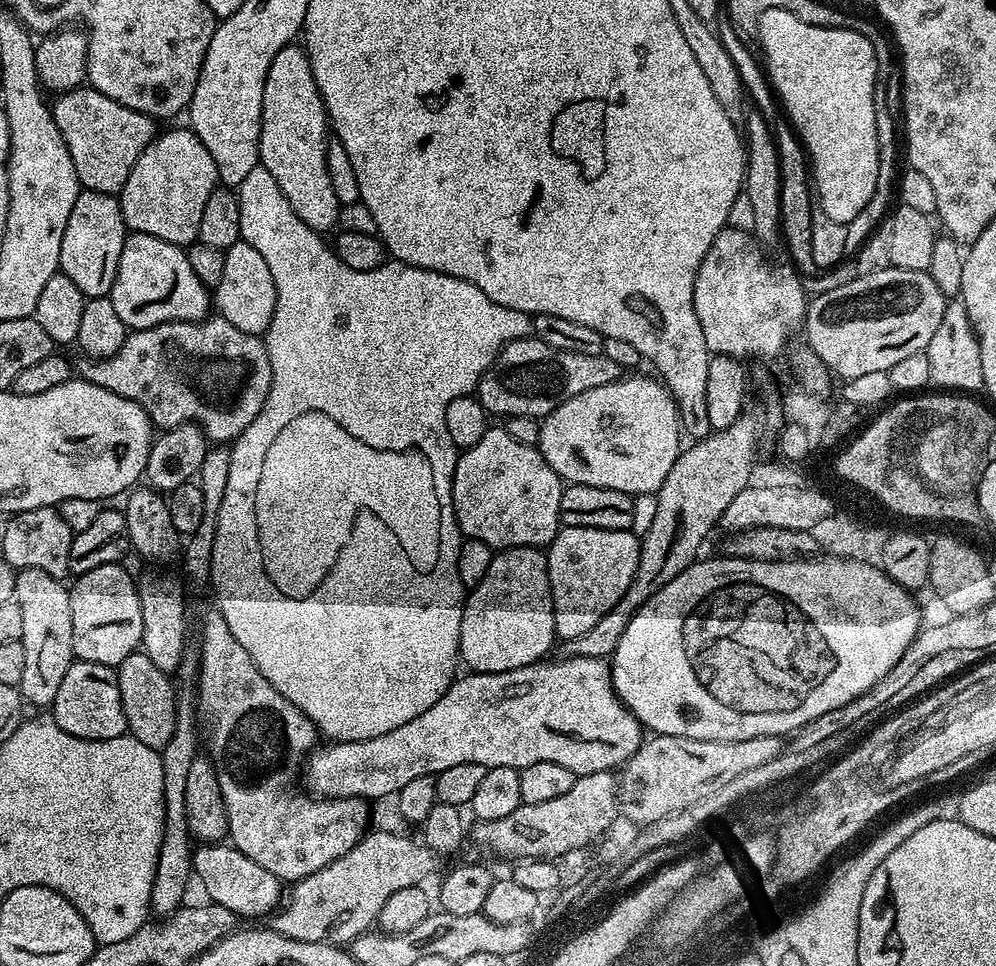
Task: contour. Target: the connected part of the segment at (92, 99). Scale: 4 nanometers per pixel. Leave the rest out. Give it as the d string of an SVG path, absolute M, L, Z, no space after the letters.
M91 86L59 93L50 107L58 130L62 130L66 150L74 158L80 187L90 192L120 193L126 178L130 178L130 170L134 170L134 162L138 162L146 146L158 135L158 124L153 117L114 102L114 98L106 98L106 94Z

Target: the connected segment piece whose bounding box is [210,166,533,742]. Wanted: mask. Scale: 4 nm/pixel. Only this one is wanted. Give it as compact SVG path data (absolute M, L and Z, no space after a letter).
M257 166L254 170L250 170L250 174L246 174L246 178L242 178L242 182L238 186L238 199L240 202L238 206L240 239L245 240L250 246L254 246L254 250L258 250L258 254L262 254L266 266L270 266L270 274L274 278L274 286L276 287L274 318L263 337L264 344L268 347L272 381L270 382L270 394L266 398L258 418L254 418L254 422L250 422L250 426L246 426L246 430L242 430L242 434L230 448L230 475L226 481L226 495L222 497L218 510L218 530L214 534L214 558L212 559L210 588L216 591L215 607L222 614L222 618L226 618L226 626L230 626L230 634L234 634L234 638L241 644L242 650L246 650L246 654L250 654L250 662L254 662L254 666L258 666L262 678L266 678L266 682L270 682L270 686L274 686L274 690L278 690L278 694L282 694L282 698L294 702L294 706L298 706L298 710L302 710L302 714L306 714L306 718L310 718L310 722L314 722L317 733L323 737L324 735L328 736L326 738L332 742L378 738L381 734L390 734L390 730L398 730L398 726L406 726L406 722L414 722L414 718L418 718L418 714L430 710L430 706L434 706L434 702L438 702L438 698L442 698L442 694L446 694L452 681L457 679L456 664L458 665L460 660L460 627L462 626L466 589L462 578L458 578L458 554L462 543L462 533L452 505L452 479L456 469L458 449L450 438L450 430L446 430L446 406L450 406L450 402L454 402L454 398L475 393L479 389L480 379L484 376L484 372L494 363L497 354L504 349L506 344L512 340L520 340L524 336L533 335L532 317L527 312L510 310L510 306L498 306L494 302L490 302L490 298L486 298L486 294L482 294L482 290L478 290L478 286L474 286L462 278L454 278L425 268L415 268L409 264L403 264L401 260L389 259L382 266L365 272L350 270L350 266L346 266L336 257L329 241L327 244L324 241L327 239L321 233L306 226L306 222L302 222L302 218L298 218L298 214L294 214L290 202L286 202L286 194L282 194L282 190L278 190L278 182L274 182L270 170L266 170L263 166Z

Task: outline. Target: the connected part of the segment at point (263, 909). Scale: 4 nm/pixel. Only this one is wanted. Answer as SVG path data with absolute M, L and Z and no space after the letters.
M231 843L200 844L192 853L192 870L195 879L200 880L204 892L211 903L226 906L237 918L244 916L264 916L275 913L282 904L282 881L270 870L262 870L258 862L246 858Z

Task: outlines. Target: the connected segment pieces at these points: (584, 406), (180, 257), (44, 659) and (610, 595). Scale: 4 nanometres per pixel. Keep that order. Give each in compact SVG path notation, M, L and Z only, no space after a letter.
M636 376L633 380L621 378L606 386L594 386L582 394L574 394L562 406L540 420L540 453L560 475L561 481L582 486L606 486L606 490L631 492L633 497L656 494L661 491L670 474L670 466L682 451L680 410L676 399L659 379Z
M141 232L124 237L122 258L118 258L118 274L110 298L118 318L122 318L129 330L166 322L198 321L210 312L210 290L198 282L198 274L190 270L187 251L181 245L162 242L162 238Z
M22 568L16 574L16 605L22 610L22 638L20 643L26 650L26 667L22 673L20 695L32 704L50 706L58 694L58 686L62 686L62 678L66 678L66 670L74 663L74 622L70 618L70 588L64 580L46 574L46 570Z
M561 527L560 533L552 539L552 543L547 545L546 555L548 558L548 577L550 578L550 590L552 591L552 605L554 606L554 626L556 627L557 637L561 641L570 638L578 638L578 634L586 634L586 630L590 630L590 626L594 626L602 618L602 614L606 614L618 602L618 598L622 598L626 594L626 590L632 584L636 583L640 568L640 544L637 533L629 530L598 530L597 528L565 528Z

